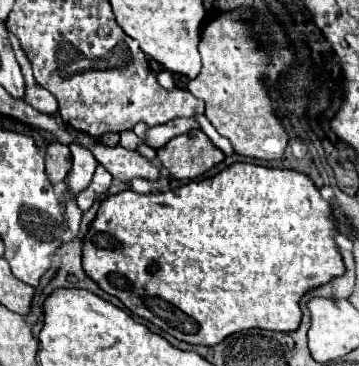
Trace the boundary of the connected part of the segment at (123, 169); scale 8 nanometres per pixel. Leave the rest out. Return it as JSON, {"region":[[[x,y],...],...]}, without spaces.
{"region":[[[77,133],[77,139],[83,147],[89,147],[91,153],[99,163],[107,167],[107,171],[117,177],[119,181],[131,181],[135,177],[143,179],[157,179],[159,177],[159,167],[155,167],[151,161],[141,157],[135,151],[127,151],[121,145],[117,147],[105,147],[93,139],[89,139],[83,133]]]}

